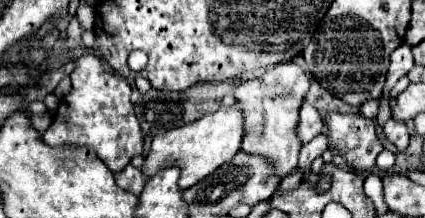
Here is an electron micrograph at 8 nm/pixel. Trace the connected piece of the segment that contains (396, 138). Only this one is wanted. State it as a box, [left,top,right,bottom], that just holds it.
[383,120,409,152]

